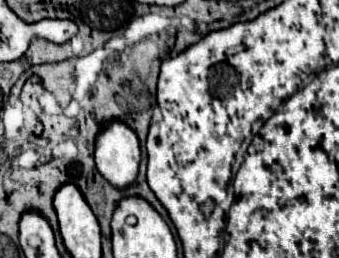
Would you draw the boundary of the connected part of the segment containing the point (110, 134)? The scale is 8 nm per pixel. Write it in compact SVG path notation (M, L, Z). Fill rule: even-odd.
M117 120L105 124L95 146L95 162L103 178L111 186L125 190L137 178L139 160L141 150L135 132Z

